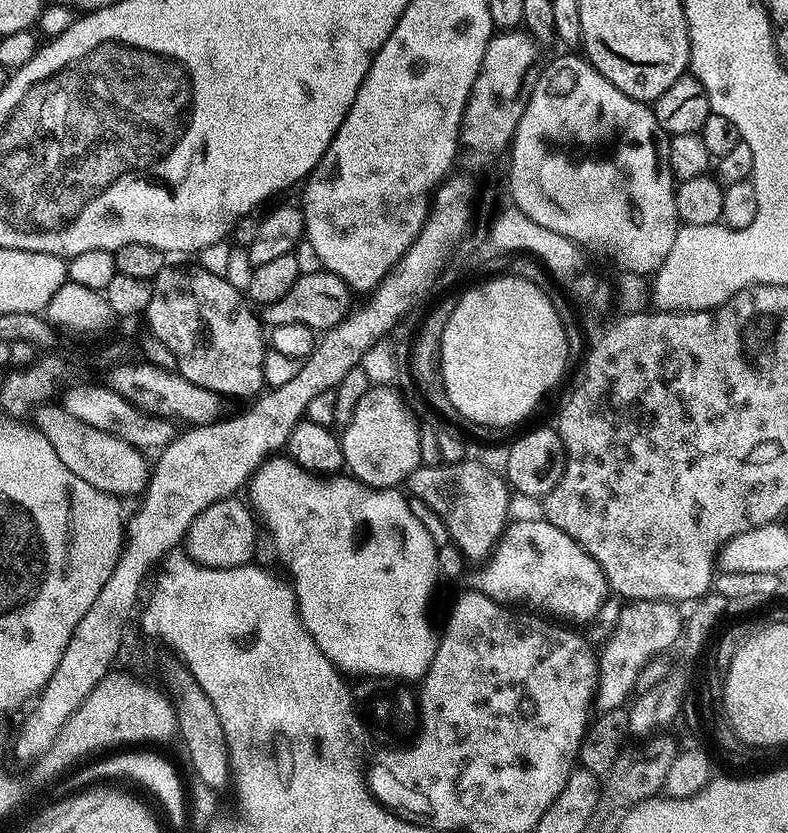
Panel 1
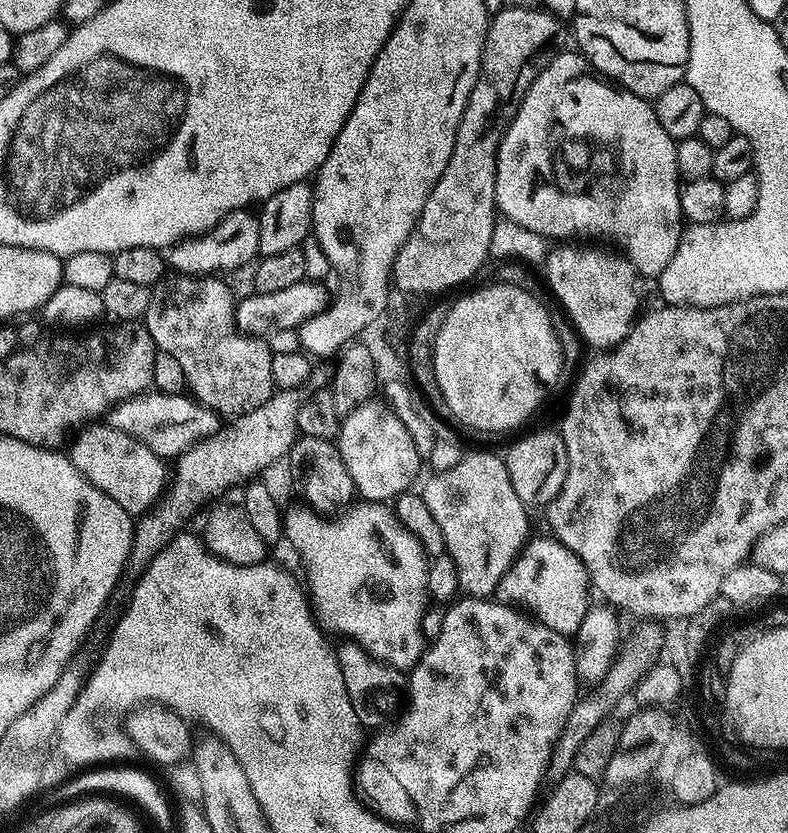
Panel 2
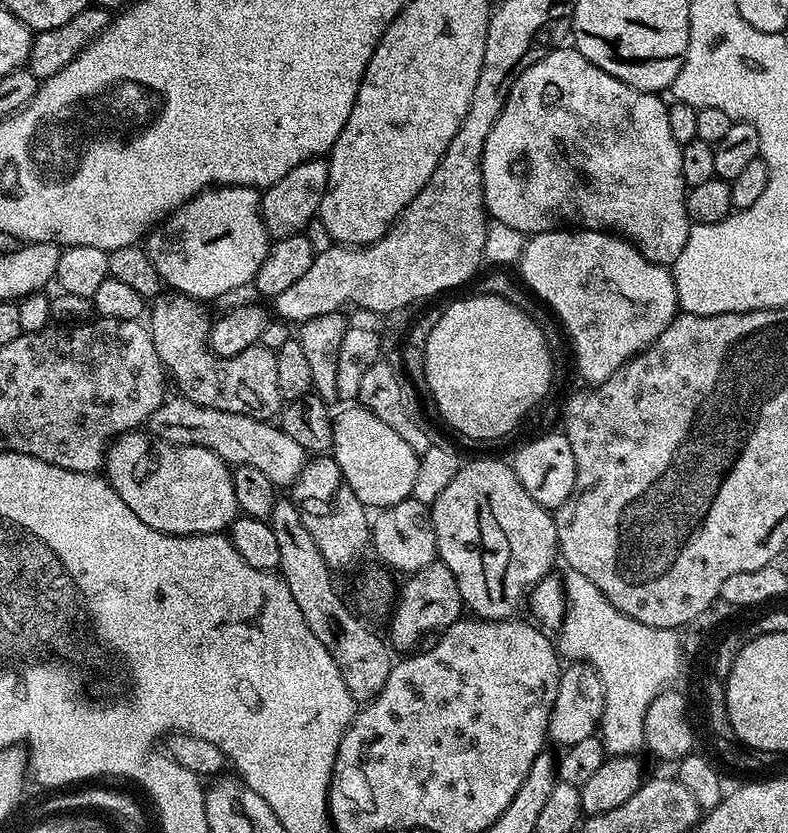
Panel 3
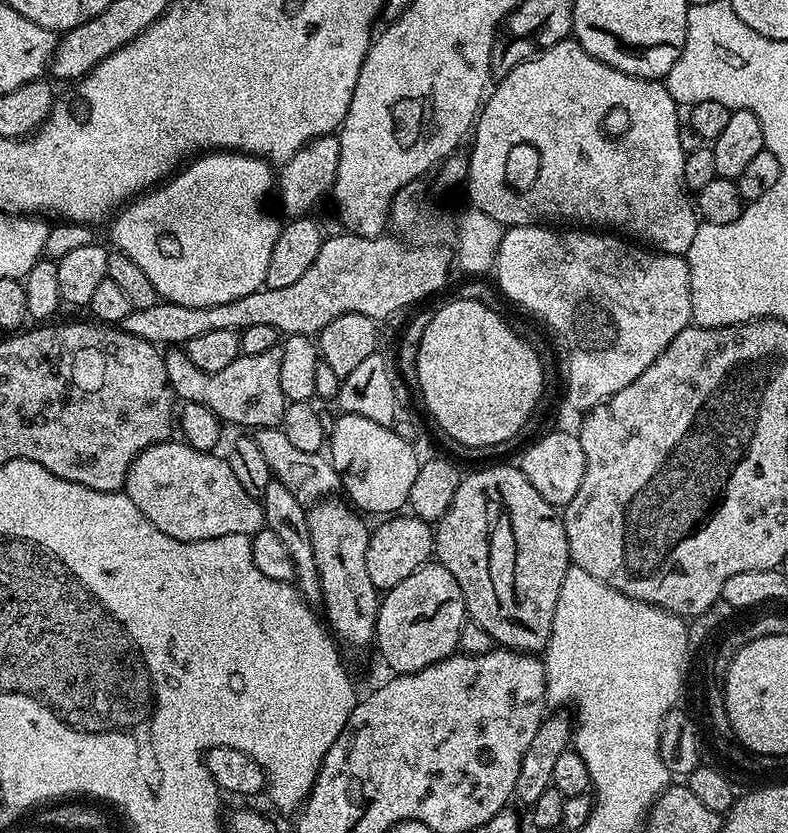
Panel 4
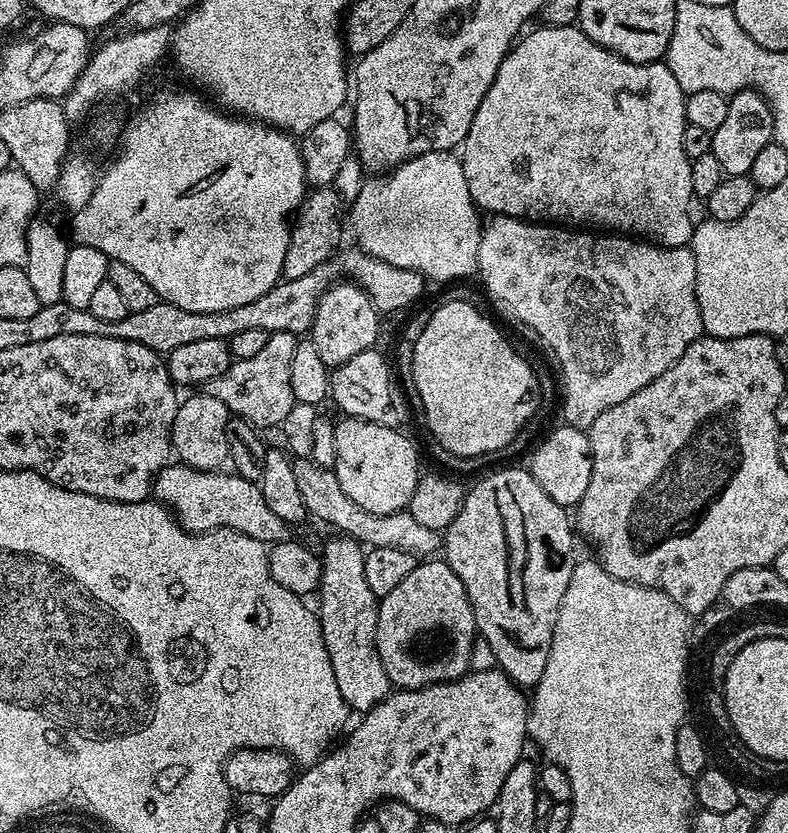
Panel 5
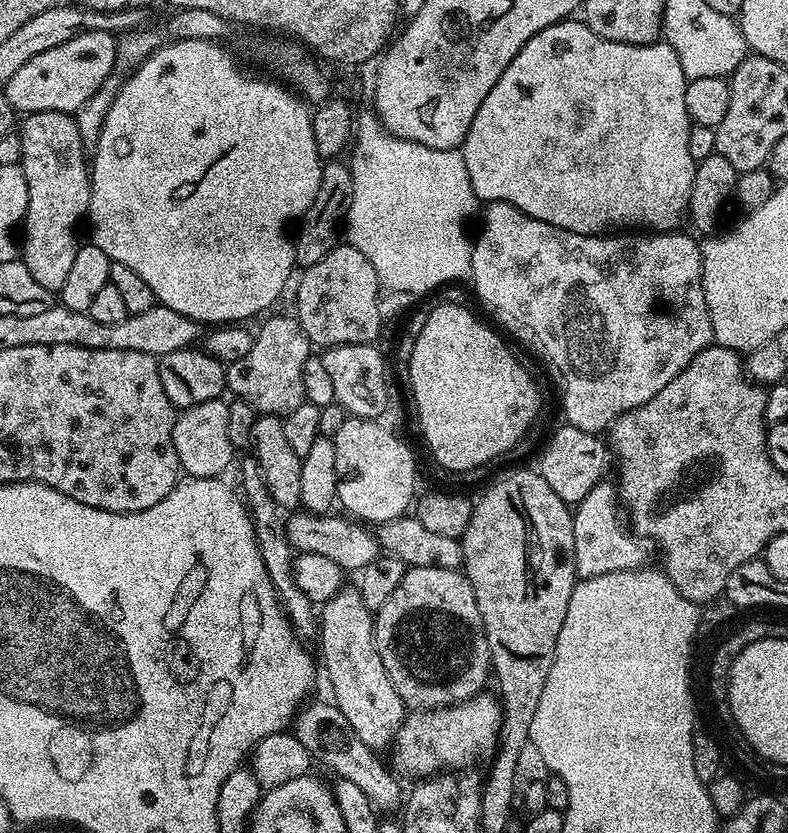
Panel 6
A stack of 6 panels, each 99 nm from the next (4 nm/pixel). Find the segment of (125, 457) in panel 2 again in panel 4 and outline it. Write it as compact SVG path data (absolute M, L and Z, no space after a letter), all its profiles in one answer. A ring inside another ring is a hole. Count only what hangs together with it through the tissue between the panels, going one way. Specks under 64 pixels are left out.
M169 438L161 444L151 444L134 462L128 471L123 491L128 493L130 502L142 510L142 514L162 534L182 542L198 542L210 538L222 538L226 534L242 534L255 536L265 527L264 506L257 497L246 494L246 489L238 482L234 470L230 470L227 459L223 455L216 456L215 451L196 449L187 442Z

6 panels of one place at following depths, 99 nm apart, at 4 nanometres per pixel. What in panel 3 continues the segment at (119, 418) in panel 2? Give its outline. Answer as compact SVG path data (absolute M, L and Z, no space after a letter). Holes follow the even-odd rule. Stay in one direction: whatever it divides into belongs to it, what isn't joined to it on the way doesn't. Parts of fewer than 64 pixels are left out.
M173 395L165 398L148 419L146 428L157 440L165 440L171 444L189 444L208 448L218 454L229 466L245 464L254 466L254 470L262 470L266 478L277 486L295 484L300 472L306 465L306 453L290 434L286 434L275 423L250 418L246 414L230 414L226 410L214 410L201 404L190 402L185 396Z

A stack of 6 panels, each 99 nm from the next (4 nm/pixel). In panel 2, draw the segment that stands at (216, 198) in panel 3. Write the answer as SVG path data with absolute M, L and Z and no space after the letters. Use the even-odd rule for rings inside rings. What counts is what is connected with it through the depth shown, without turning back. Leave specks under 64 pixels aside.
M241 210L221 217L211 228L195 235L189 235L171 245L166 252L166 264L173 273L186 276L210 276L232 272L243 264L251 265L257 259L256 220Z

